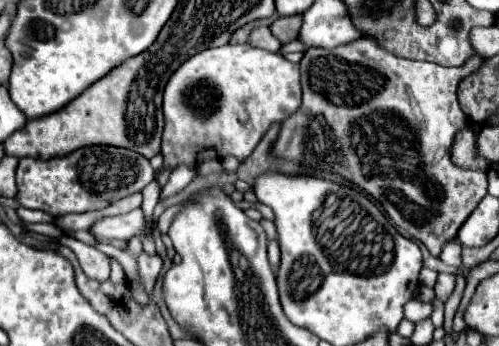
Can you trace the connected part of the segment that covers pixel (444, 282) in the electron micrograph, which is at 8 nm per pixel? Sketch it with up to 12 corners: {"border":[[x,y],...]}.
{"border":[[439,274],[435,294],[447,302],[455,288],[453,274]]}

